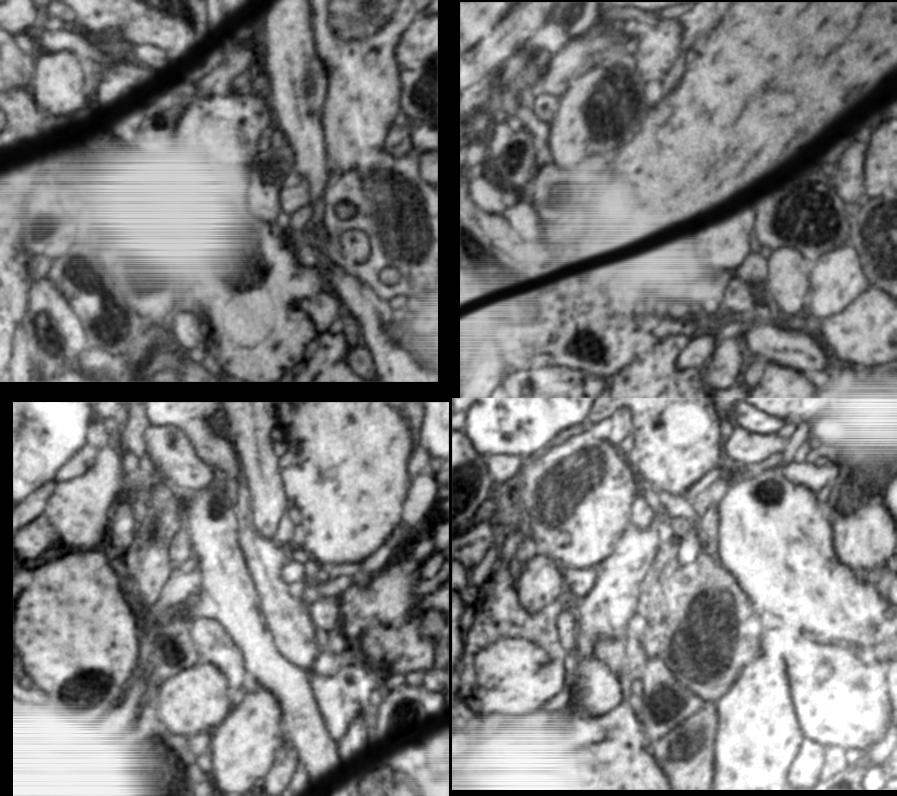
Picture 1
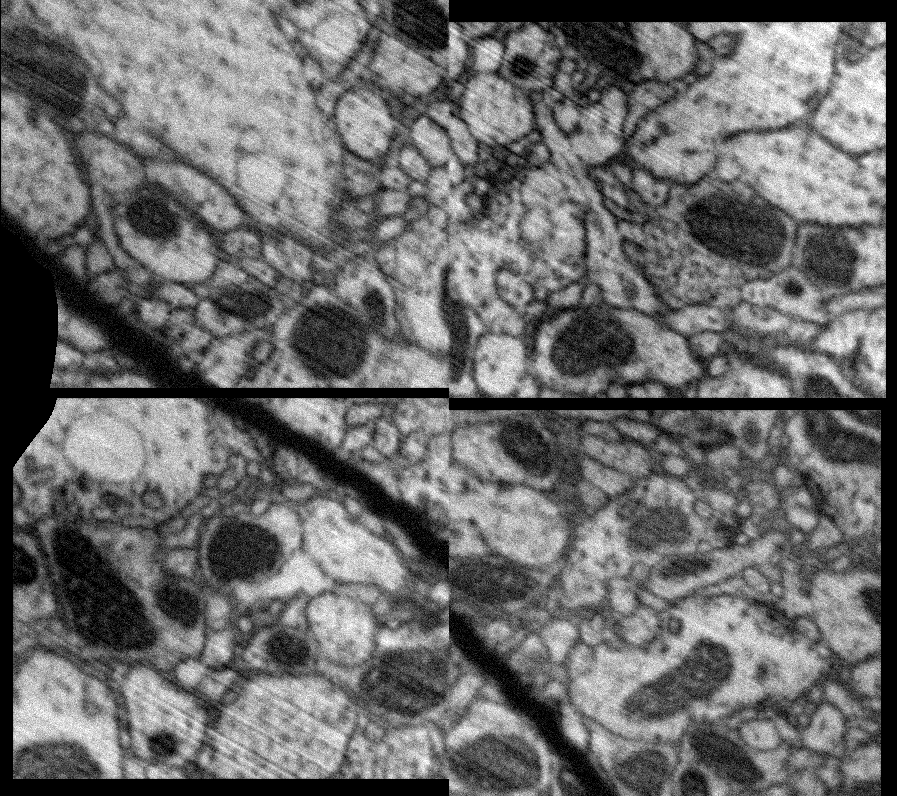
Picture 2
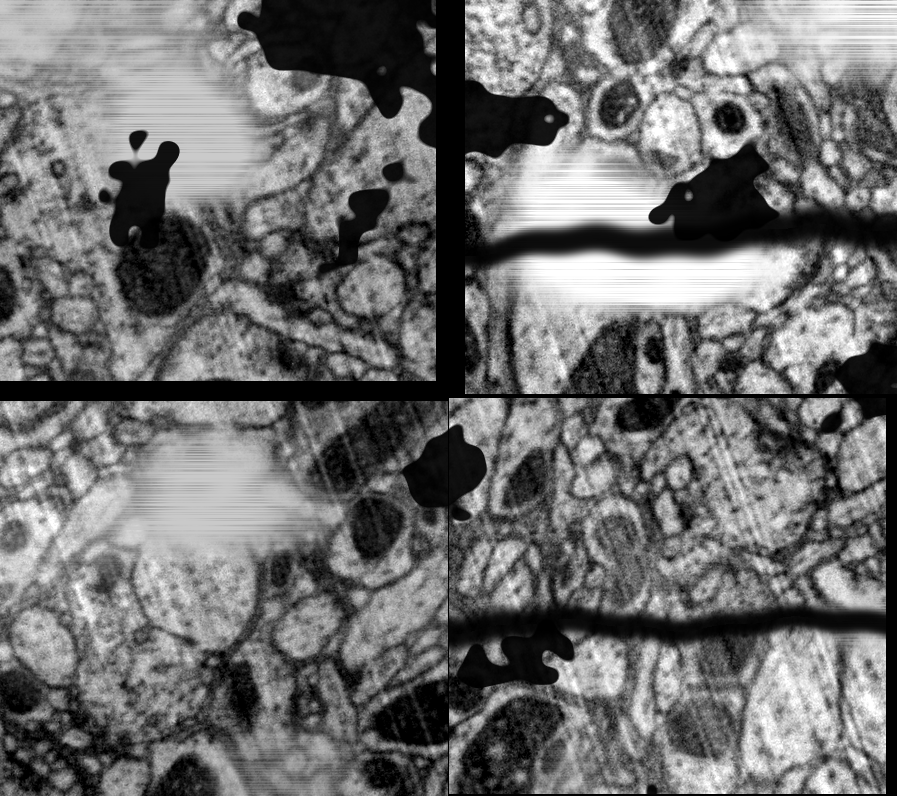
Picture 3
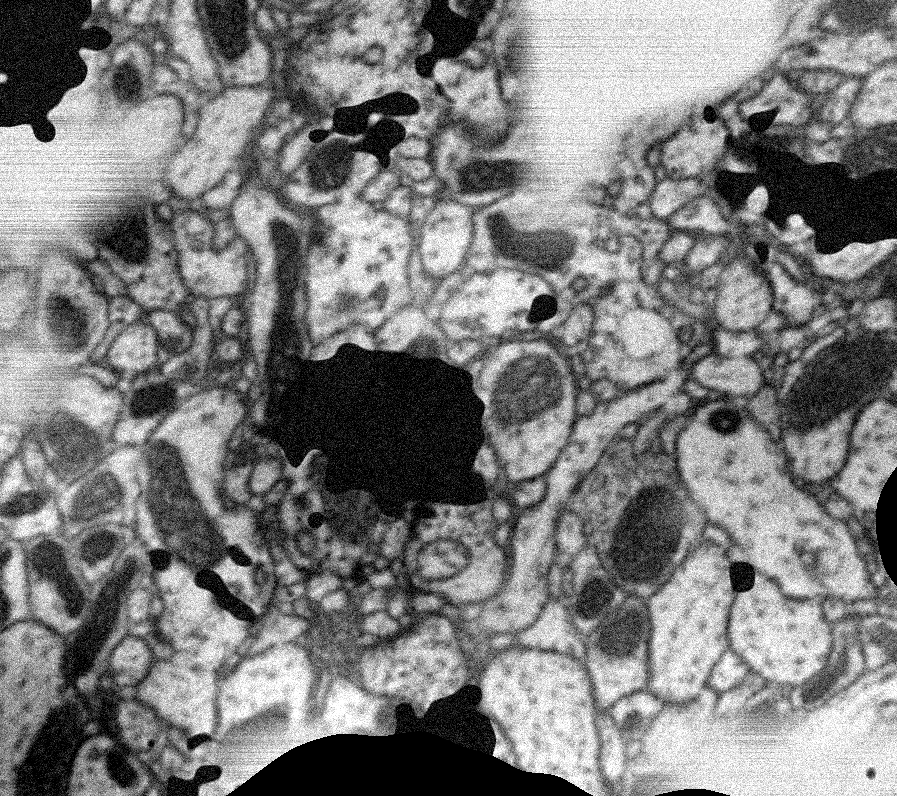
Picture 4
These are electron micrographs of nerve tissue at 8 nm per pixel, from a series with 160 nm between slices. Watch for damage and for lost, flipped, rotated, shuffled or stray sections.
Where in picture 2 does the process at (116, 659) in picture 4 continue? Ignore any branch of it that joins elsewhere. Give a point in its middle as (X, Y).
(824, 733)

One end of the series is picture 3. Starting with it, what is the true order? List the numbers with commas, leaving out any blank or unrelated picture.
3, 2, 4, 1

